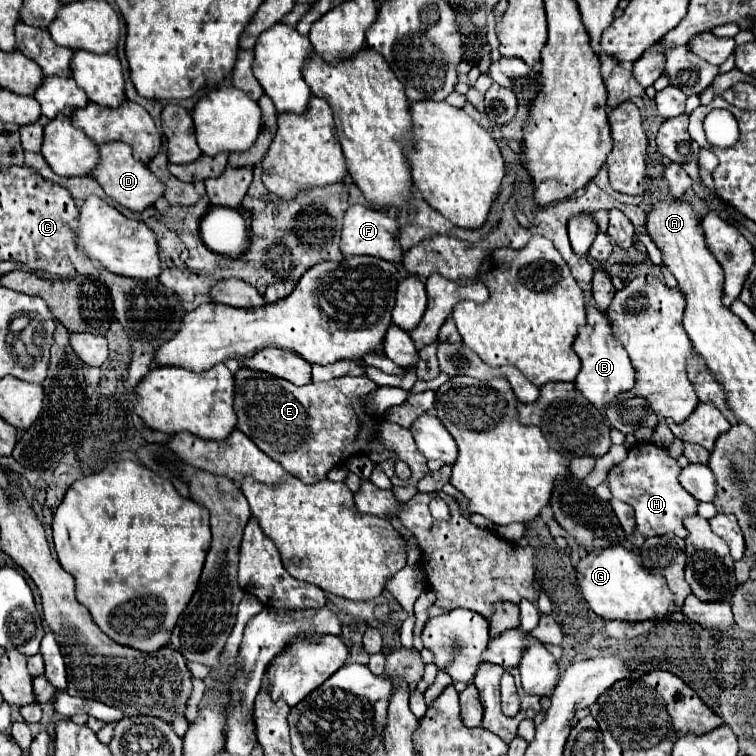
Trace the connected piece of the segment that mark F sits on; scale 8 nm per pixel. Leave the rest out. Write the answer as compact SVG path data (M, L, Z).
M355 204L347 210L345 220L343 220L341 252L345 256L367 254L367 256L375 256L375 258L381 258L381 260L387 260L387 262L399 262L401 256L403 256L403 250L401 250L401 246L397 246L397 234L399 234L397 220L389 218L381 210Z

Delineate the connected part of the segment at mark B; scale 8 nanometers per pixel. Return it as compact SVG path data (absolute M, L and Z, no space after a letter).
M587 304L585 308L587 312L587 322L585 326L581 326L581 330L577 332L577 338L573 342L573 350L577 352L577 356L581 358L581 372L577 376L577 390L601 412L605 414L605 404L615 400L617 394L633 388L633 366L631 360L625 352L625 348L615 340L613 336L613 328L607 320L607 316L593 304Z

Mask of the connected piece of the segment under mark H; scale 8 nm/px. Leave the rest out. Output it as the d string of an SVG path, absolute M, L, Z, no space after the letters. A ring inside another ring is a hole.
M643 442L643 444L635 444L633 448L629 448L627 458L619 464L615 464L609 472L607 472L607 486L611 490L613 496L617 496L619 500L627 502L633 506L635 516L637 516L637 532L633 532L629 538L629 542L633 542L633 546L641 546L645 538L649 536L663 536L673 532L679 538L687 536L687 530L683 526L683 516L685 514L695 514L697 512L697 500L683 490L683 486L679 484L677 476L679 476L681 468L677 466L677 460L671 458L667 454L665 448L655 446L651 442Z

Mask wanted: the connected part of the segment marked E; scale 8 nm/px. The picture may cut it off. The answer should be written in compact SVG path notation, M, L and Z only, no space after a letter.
M241 366L235 372L235 404L233 404L233 408L237 414L237 430L241 430L247 438L251 438L257 444L257 448L261 448L269 458L279 462L289 474L297 476L305 484L315 484L315 482L323 480L333 466L345 462L353 454L365 452L365 448L371 442L377 442L377 444L387 446L391 452L395 452L397 458L407 462L411 468L411 478L401 480L395 474L395 460L389 458L387 462L381 464L385 474L389 476L389 480L397 486L415 486L429 472L427 458L417 450L411 430L399 426L399 424L393 424L393 422L379 424L375 418L371 418L365 412L363 400L375 388L377 388L377 384L373 380L369 380L367 376L357 376L357 378L343 376L343 378L335 378L333 382L311 382L307 386L295 386L281 378L273 378L273 374L261 374L259 370L249 370L249 368Z

